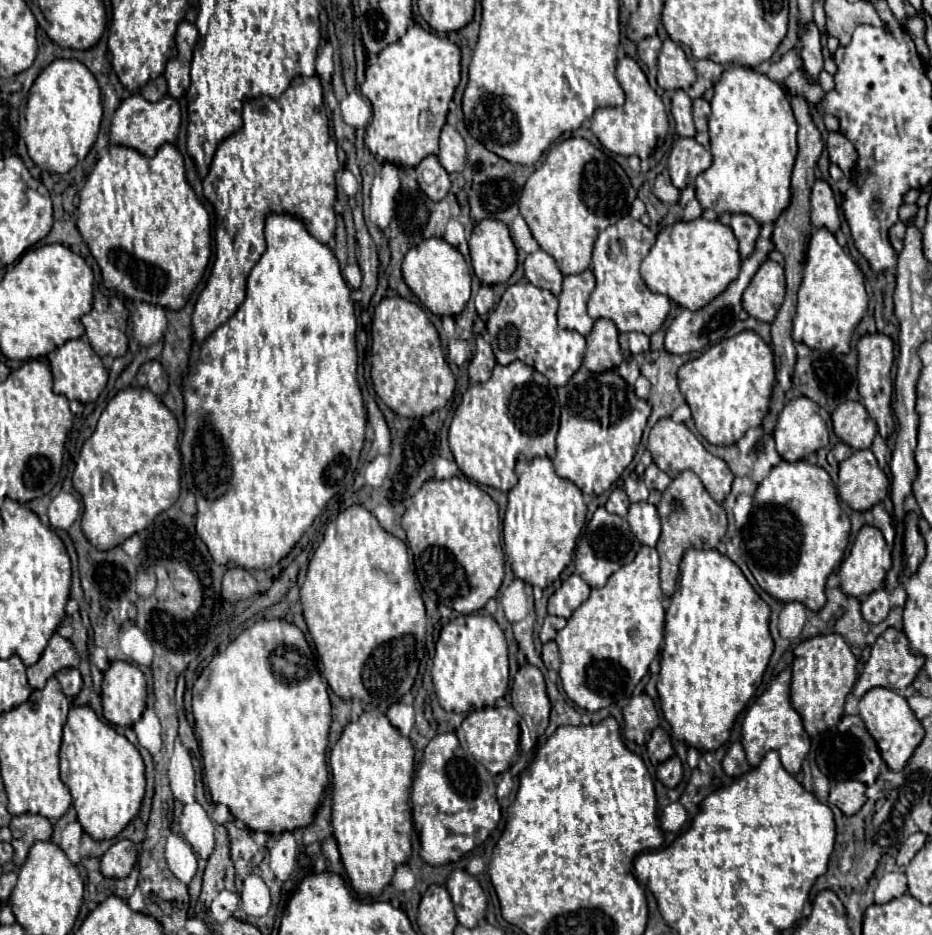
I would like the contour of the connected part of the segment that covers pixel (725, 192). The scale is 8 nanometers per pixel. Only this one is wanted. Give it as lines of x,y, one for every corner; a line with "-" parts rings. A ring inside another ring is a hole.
731,66
723,72
715,84
709,116
709,136
713,164
697,178
695,190
697,200
707,210
715,210
719,216
729,214
751,214
759,224
771,224
789,206
791,200
791,172
797,156
797,122
779,82
769,80
765,74
755,72
747,66

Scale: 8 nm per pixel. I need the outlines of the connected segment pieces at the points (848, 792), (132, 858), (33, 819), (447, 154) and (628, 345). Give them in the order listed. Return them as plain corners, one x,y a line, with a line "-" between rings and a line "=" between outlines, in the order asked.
855,780
837,782
830,790
829,804
837,806
845,816
853,816
865,804
865,786
=
119,840
101,858
101,872
107,878
125,878
137,862
137,848
131,840
=
21,814
15,816
9,824
13,840
11,846
15,848
15,858
13,862
21,866
29,854
29,848
37,840
49,840
51,838
51,824
47,818
37,816
37,814
=
445,124
441,128
441,140
439,140
439,160
447,172
461,172
465,164
465,140
461,138
459,130
451,124
=
627,332
627,334
619,334
619,344
623,350
629,350
633,356
639,352
649,350
649,336
641,334
641,332

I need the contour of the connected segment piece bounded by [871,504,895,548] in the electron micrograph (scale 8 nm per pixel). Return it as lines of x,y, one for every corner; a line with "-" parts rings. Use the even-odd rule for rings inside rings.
877,504
871,512
873,512
873,516
875,516
875,526
883,532
883,536
885,536
885,540
887,540
887,546
893,548
895,526
893,526
893,518
891,518
891,514
889,514
881,504

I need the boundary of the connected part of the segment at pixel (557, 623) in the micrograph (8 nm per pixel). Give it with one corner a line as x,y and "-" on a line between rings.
547,616
545,618
545,622
543,622
543,628
541,628
541,632
539,632
539,636
541,636
541,642
549,642
549,640
553,640
555,636
557,636
557,632
559,632
559,628
561,628
561,622
563,618
557,618
557,616

